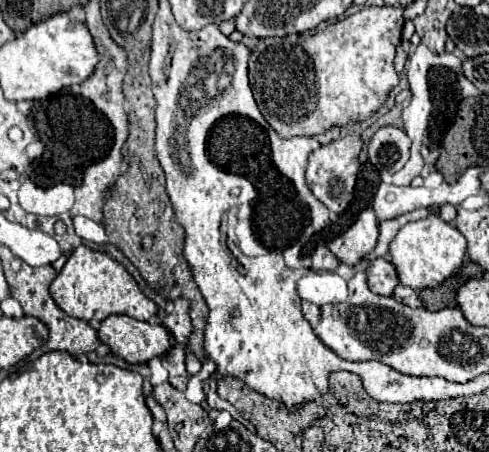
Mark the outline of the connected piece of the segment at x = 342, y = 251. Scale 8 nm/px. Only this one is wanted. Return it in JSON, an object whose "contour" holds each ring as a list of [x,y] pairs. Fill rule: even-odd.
{"contour":[[[366,209],[354,225],[338,235],[328,249],[334,253],[334,257],[346,265],[356,265],[362,261],[364,255],[372,253],[378,241],[378,221],[372,209]]]}

